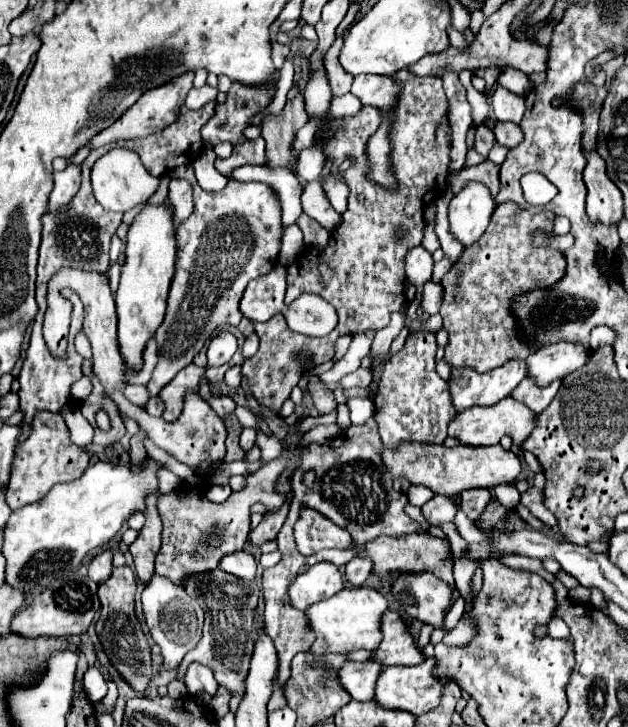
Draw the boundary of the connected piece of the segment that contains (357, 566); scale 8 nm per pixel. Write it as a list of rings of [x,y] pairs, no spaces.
[[[355,557],[345,565],[345,581],[347,587],[361,587],[371,575],[373,561],[369,557]]]

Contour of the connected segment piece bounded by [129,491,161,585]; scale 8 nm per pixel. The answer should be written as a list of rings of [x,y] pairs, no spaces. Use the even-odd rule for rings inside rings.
[[[160,492],[147,497],[145,510],[145,525],[139,531],[137,541],[129,547],[135,563],[135,573],[141,583],[149,583],[155,573],[155,557],[161,549],[161,518],[157,513],[157,499]]]

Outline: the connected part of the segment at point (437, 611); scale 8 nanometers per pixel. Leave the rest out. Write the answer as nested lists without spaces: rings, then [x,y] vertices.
[[[403,573],[391,583],[391,595],[401,603],[401,609],[435,627],[443,625],[451,593],[453,589],[431,573]]]

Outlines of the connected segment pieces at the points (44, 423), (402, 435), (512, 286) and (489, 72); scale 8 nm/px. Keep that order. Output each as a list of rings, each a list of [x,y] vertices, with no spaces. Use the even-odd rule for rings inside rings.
[[[37,411],[31,421],[31,433],[25,441],[19,443],[13,465],[11,465],[11,483],[7,489],[7,505],[15,511],[29,503],[39,501],[53,485],[79,479],[89,465],[89,455],[85,449],[75,445],[69,437],[69,429],[59,413]]]
[[[433,333],[409,335],[401,353],[389,359],[381,375],[381,387],[375,397],[375,421],[385,447],[395,447],[401,441],[421,443],[443,443],[447,427],[455,419],[457,409],[453,407],[451,391],[435,371],[437,343]],[[393,379],[393,381],[389,381]]]
[[[501,203],[493,211],[491,223],[481,239],[467,245],[463,255],[453,263],[451,271],[443,277],[443,303],[441,303],[441,317],[443,327],[449,333],[449,345],[445,347],[445,361],[451,367],[471,367],[479,373],[491,371],[511,359],[527,359],[531,353],[535,353],[535,345],[527,341],[519,333],[519,317],[513,311],[515,297],[521,293],[535,289],[547,289],[559,283],[565,277],[567,261],[561,251],[551,247],[537,247],[533,243],[533,233],[543,231],[547,235],[553,233],[553,220],[555,215],[550,211],[542,211],[531,215],[523,209],[519,209],[515,203]]]
[[[497,67],[481,68],[473,71],[473,74],[479,77],[483,77],[485,79],[486,90],[484,94],[488,96],[488,92],[492,88],[492,85],[497,82],[499,76],[499,69],[497,69]]]

